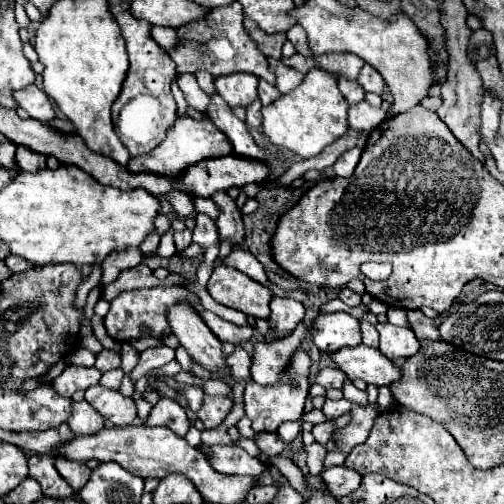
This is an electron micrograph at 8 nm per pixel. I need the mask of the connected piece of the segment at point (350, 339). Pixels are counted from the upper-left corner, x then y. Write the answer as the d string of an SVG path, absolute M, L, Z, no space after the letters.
M320 313L312 327L310 327L314 345L324 351L332 353L342 347L356 347L360 345L360 321L348 313Z

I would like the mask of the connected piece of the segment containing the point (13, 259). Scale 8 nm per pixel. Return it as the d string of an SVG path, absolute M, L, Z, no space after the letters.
M10 255L10 257L6 259L6 265L8 265L14 273L20 273L20 271L24 271L24 269L34 267L34 263L28 263L28 261L24 261L24 259L16 257L16 255Z

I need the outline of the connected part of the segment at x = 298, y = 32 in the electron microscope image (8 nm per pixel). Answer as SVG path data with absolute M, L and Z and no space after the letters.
M294 25L294 27L288 31L288 39L292 41L292 45L296 47L298 53L302 53L302 55L312 55L312 51L310 51L310 47L308 47L306 33L302 31L300 25Z

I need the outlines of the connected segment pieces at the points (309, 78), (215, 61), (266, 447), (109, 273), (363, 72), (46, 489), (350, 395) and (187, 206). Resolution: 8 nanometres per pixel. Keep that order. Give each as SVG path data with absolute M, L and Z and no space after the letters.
M310 69L304 81L268 107L262 107L262 127L266 137L280 149L288 149L300 159L316 157L324 147L348 133L348 101L338 89L336 75L324 69Z
M238 1L226 7L216 7L204 19L190 23L188 27L180 27L176 31L180 41L172 51L168 51L168 55L176 63L178 73L196 73L200 69L212 73L214 77L230 73L252 73L258 79L274 83L274 75L268 69L266 55L256 47L256 43L242 25L242 7Z
M258 433L254 437L254 443L266 457L282 455L284 449L286 449L286 443L278 437L278 433Z
M138 247L128 249L128 251L120 251L120 253L116 253L116 255L108 255L108 257L100 263L100 267L102 267L102 279L100 279L100 283L102 283L102 285L108 285L108 283L116 281L116 277L118 277L122 271L136 267L140 261L142 261L142 253L140 253Z
M364 65L364 67L360 69L358 83L362 85L364 91L372 91L372 93L378 93L378 95L382 95L382 91L384 91L384 87L386 87L384 79L380 77L380 73L378 73L374 67L370 67L370 65Z
M32 455L28 459L28 469L28 475L40 483L44 497L68 499L74 495L74 489L58 475L54 459L48 459L48 455Z
M346 379L346 385L344 385L344 397L352 403L352 405L360 405L360 407L366 407L368 405L368 397L366 397L366 391L358 391L350 379Z
M170 191L164 195L172 207L180 213L180 215L186 215L186 217L192 217L192 211L194 211L194 203L192 203L192 197L182 193L182 191Z

